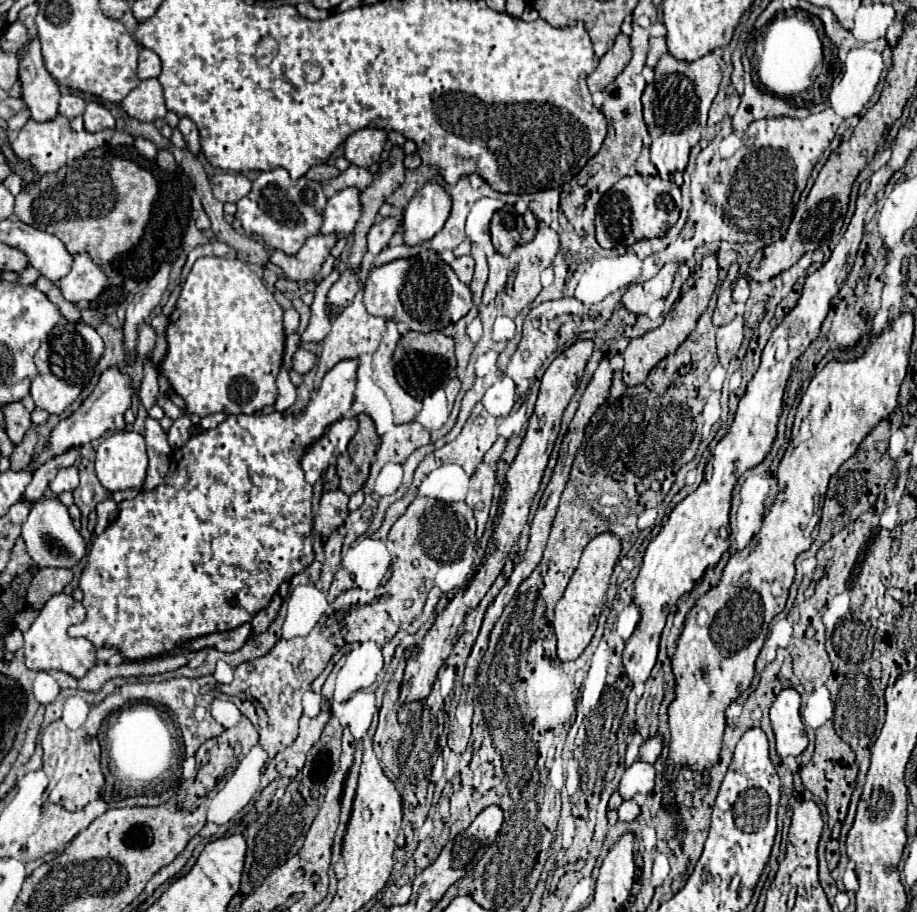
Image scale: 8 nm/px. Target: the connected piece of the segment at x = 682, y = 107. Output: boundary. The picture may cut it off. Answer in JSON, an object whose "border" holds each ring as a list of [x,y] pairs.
{"border":[[[665,53],[655,65],[655,79],[643,91],[643,119],[653,139],[651,161],[659,171],[659,177],[671,177],[675,171],[683,171],[689,159],[689,151],[699,143],[701,129],[707,123],[707,111],[717,95],[721,83],[721,69],[715,53],[709,53],[697,61],[679,61]]]}

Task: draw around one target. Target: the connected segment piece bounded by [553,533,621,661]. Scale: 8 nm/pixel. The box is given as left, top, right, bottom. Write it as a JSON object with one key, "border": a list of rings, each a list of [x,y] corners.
{"border":[[[601,533],[597,535],[583,551],[581,561],[565,589],[565,595],[555,607],[555,635],[557,635],[557,657],[559,661],[571,661],[577,659],[583,649],[589,645],[595,629],[597,629],[597,619],[601,615],[601,609],[607,599],[607,587],[609,587],[609,577],[613,573],[613,567],[617,563],[621,551],[621,541],[613,533]]]}

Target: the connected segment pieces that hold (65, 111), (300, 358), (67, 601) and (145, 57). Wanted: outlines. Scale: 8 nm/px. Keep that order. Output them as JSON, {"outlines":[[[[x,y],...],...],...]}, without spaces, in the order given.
{"outlines":[[[[63,95],[61,103],[59,103],[59,113],[71,121],[71,119],[85,113],[85,105],[87,103],[77,95]]],[[[297,349],[295,355],[293,355],[293,369],[295,369],[297,373],[305,375],[305,373],[311,371],[311,367],[315,365],[315,361],[317,361],[315,353],[305,351],[305,349]]],[[[57,593],[53,595],[41,609],[39,617],[33,621],[33,625],[23,633],[25,637],[25,665],[31,671],[63,671],[71,677],[81,679],[93,665],[95,665],[95,647],[87,639],[73,639],[67,635],[67,629],[73,623],[81,623],[85,619],[85,609],[79,601],[75,601],[71,595]]],[[[141,49],[139,51],[139,67],[137,67],[137,77],[139,79],[151,79],[159,77],[161,73],[161,59],[155,51],[151,49]]]]}

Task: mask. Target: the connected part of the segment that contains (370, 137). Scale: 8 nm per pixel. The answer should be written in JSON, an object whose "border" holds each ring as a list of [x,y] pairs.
{"border":[[[359,129],[343,143],[345,159],[357,167],[369,167],[379,161],[385,139],[387,135],[381,129]]]}

